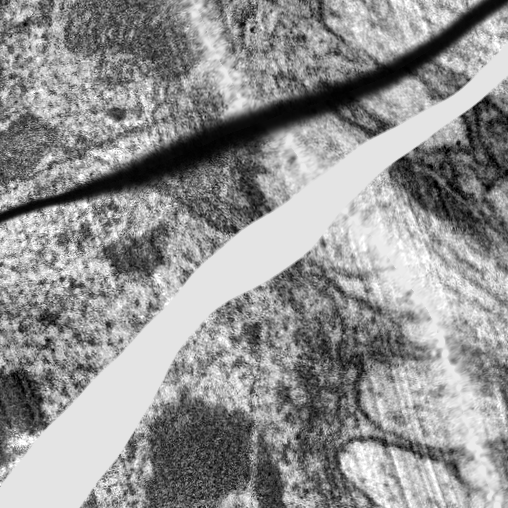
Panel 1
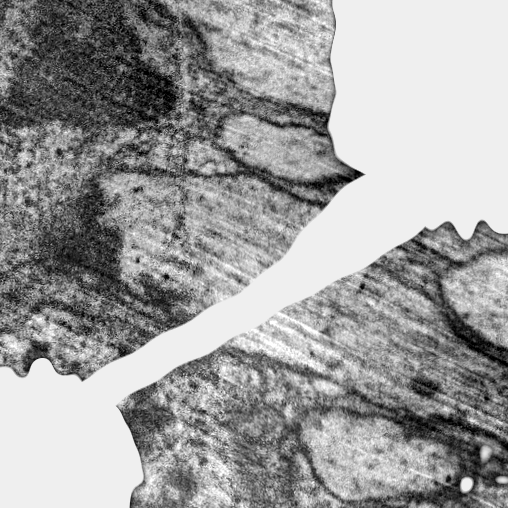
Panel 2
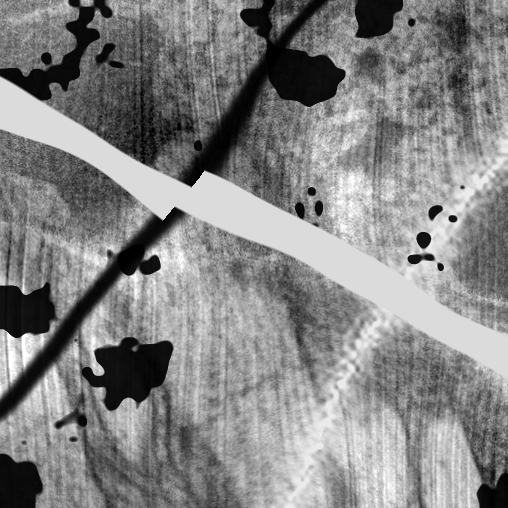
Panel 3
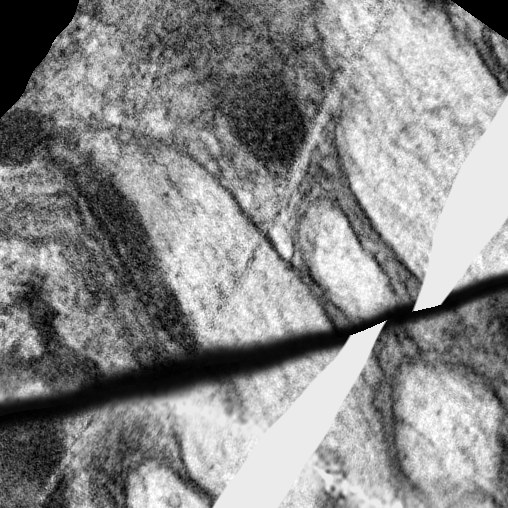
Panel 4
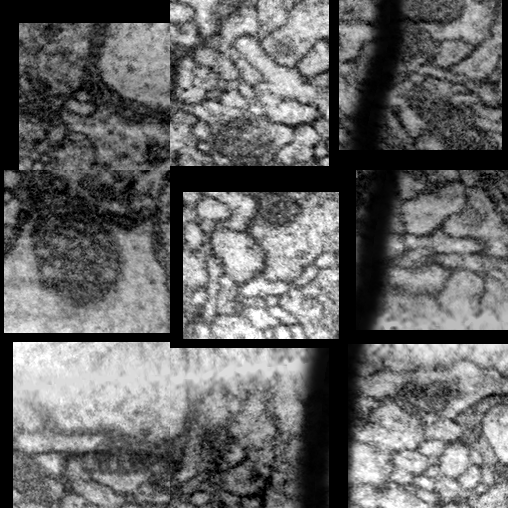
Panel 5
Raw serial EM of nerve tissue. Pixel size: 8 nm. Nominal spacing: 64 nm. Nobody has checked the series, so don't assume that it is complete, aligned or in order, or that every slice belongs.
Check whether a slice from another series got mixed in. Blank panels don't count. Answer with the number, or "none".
5

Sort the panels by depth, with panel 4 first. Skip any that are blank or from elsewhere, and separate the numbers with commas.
4, 2, 3, 1

